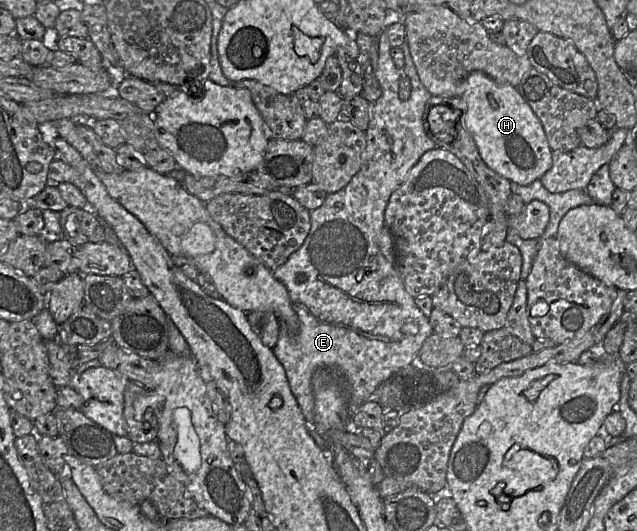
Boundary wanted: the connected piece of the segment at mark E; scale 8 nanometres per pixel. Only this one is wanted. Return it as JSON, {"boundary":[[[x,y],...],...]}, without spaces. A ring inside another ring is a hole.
{"boundary":[[[382,29],[375,71],[382,95],[371,104],[369,125],[365,131],[365,161],[361,170],[343,189],[327,194],[324,203],[310,211],[311,227],[302,246],[273,272],[273,276],[286,287],[292,302],[302,305],[296,308],[296,329],[280,321],[279,338],[272,350],[285,369],[291,391],[310,426],[311,434],[315,429],[315,378],[324,375],[340,382],[349,399],[349,411],[353,412],[374,397],[383,382],[417,363],[420,349],[427,337],[434,332],[428,318],[416,306],[415,297],[404,289],[395,261],[380,250],[380,234],[387,228],[385,209],[391,193],[420,156],[437,147],[436,142],[428,136],[424,123],[426,104],[432,95],[419,79],[406,41],[400,47],[405,59],[402,69],[394,64],[391,48],[386,29]],[[403,73],[411,84],[411,94],[407,100],[402,100],[399,96],[399,81]]]}

